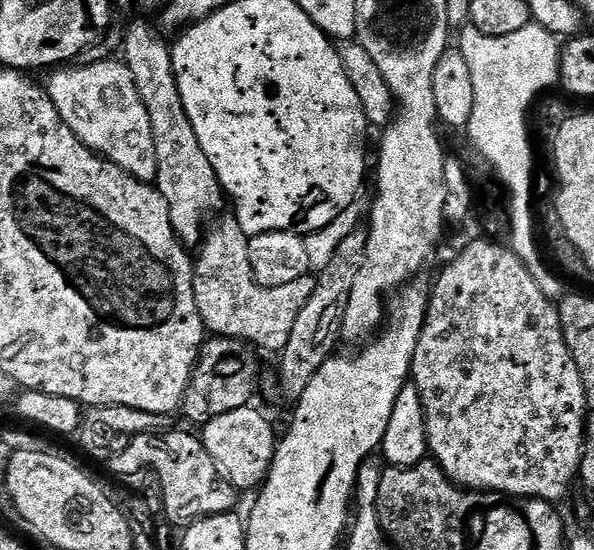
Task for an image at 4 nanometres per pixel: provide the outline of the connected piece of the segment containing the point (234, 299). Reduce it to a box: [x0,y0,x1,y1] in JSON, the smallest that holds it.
[193,213,316,353]

